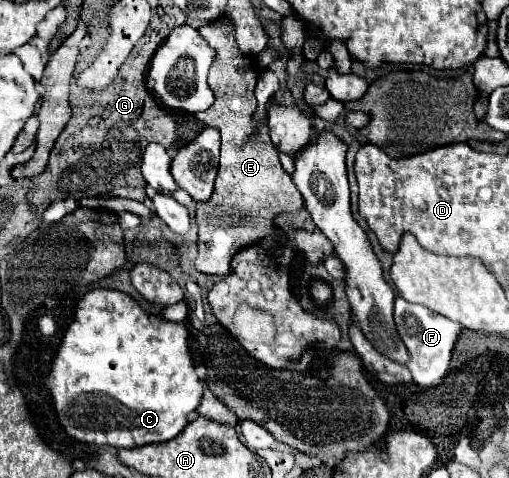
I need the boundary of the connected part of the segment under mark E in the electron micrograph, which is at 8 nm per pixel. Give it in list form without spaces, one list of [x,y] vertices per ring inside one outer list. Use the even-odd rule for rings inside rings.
[[[220,17],[208,25],[202,25],[198,31],[216,49],[216,61],[208,73],[208,85],[214,89],[214,103],[206,111],[196,113],[196,117],[206,125],[220,129],[222,151],[214,193],[208,201],[196,203],[196,269],[208,275],[226,277],[230,273],[230,261],[240,249],[256,245],[266,237],[284,237],[274,223],[276,215],[298,211],[304,203],[296,185],[284,179],[278,151],[270,141],[268,121],[254,121],[254,115],[258,111],[258,101],[254,97],[258,71],[254,67],[254,61],[246,57],[236,45],[234,21]]]

